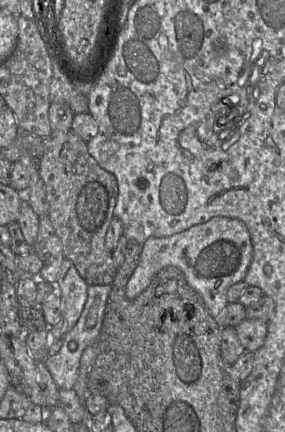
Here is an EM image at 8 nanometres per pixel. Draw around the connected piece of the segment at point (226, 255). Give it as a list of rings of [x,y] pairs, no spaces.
[[[219,216],[169,237],[150,237],[142,244],[140,260],[127,285],[126,296],[135,299],[165,268],[177,268],[183,279],[201,294],[212,317],[220,321],[228,305],[228,289],[244,281],[253,258],[253,245],[246,224],[237,218]]]

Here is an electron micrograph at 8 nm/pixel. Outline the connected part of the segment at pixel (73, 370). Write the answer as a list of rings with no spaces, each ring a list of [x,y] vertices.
[[[88,285],[87,302],[77,323],[67,333],[61,349],[54,355],[48,355],[43,361],[60,389],[72,389],[74,387],[79,376],[82,354],[99,337],[111,289],[111,285]]]

